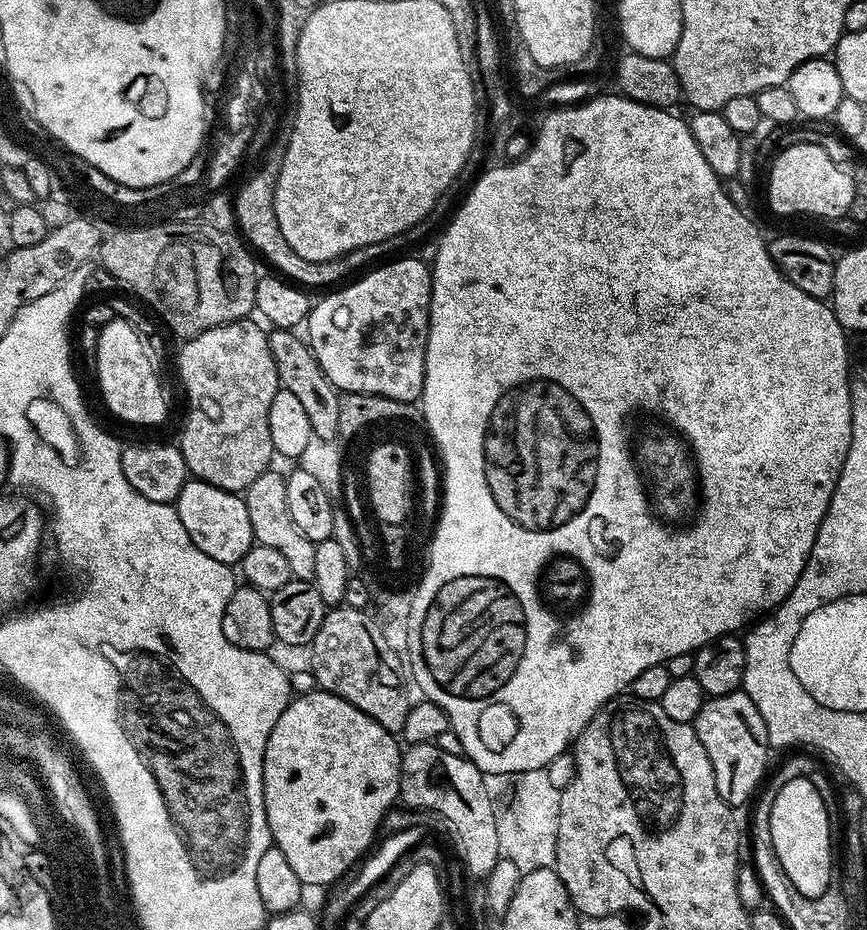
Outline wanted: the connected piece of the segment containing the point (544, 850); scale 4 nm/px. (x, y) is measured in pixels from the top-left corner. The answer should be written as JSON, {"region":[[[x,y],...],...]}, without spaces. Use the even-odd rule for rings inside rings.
{"region":[[[545,768],[519,773],[516,777],[512,810],[501,809],[496,815],[498,848],[503,859],[510,859],[522,872],[530,869],[552,868],[556,861],[556,804],[559,803],[559,789],[550,785]],[[532,799],[546,799],[536,802]]]}

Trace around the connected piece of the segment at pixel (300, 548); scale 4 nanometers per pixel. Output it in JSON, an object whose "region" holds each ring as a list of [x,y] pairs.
{"region":[[[275,470],[263,472],[243,493],[242,499],[246,506],[246,514],[250,514],[250,530],[255,543],[262,546],[271,546],[274,550],[279,550],[286,563],[289,564],[293,577],[297,580],[310,580],[314,578],[314,550],[316,543],[294,523],[294,518],[290,518],[290,506],[286,506],[286,479],[279,476]]]}

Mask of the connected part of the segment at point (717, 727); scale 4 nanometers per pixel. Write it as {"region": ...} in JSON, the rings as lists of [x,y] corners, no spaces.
{"region":[[[742,690],[725,696],[713,696],[705,699],[702,710],[698,710],[694,727],[698,742],[706,746],[706,758],[710,758],[710,766],[714,766],[718,794],[722,794],[724,801],[733,806],[744,804],[748,799],[751,801],[769,771],[770,745],[766,722],[762,714],[758,714],[758,706],[754,706],[752,699]]]}

